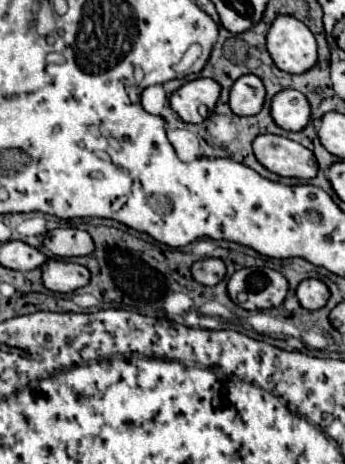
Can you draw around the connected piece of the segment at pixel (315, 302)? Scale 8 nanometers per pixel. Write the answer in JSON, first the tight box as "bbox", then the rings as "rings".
{"bbox":[297,280,329,310],"rings":[[[303,280],[297,286],[297,300],[305,310],[319,310],[329,298],[329,290],[321,280]]]}

